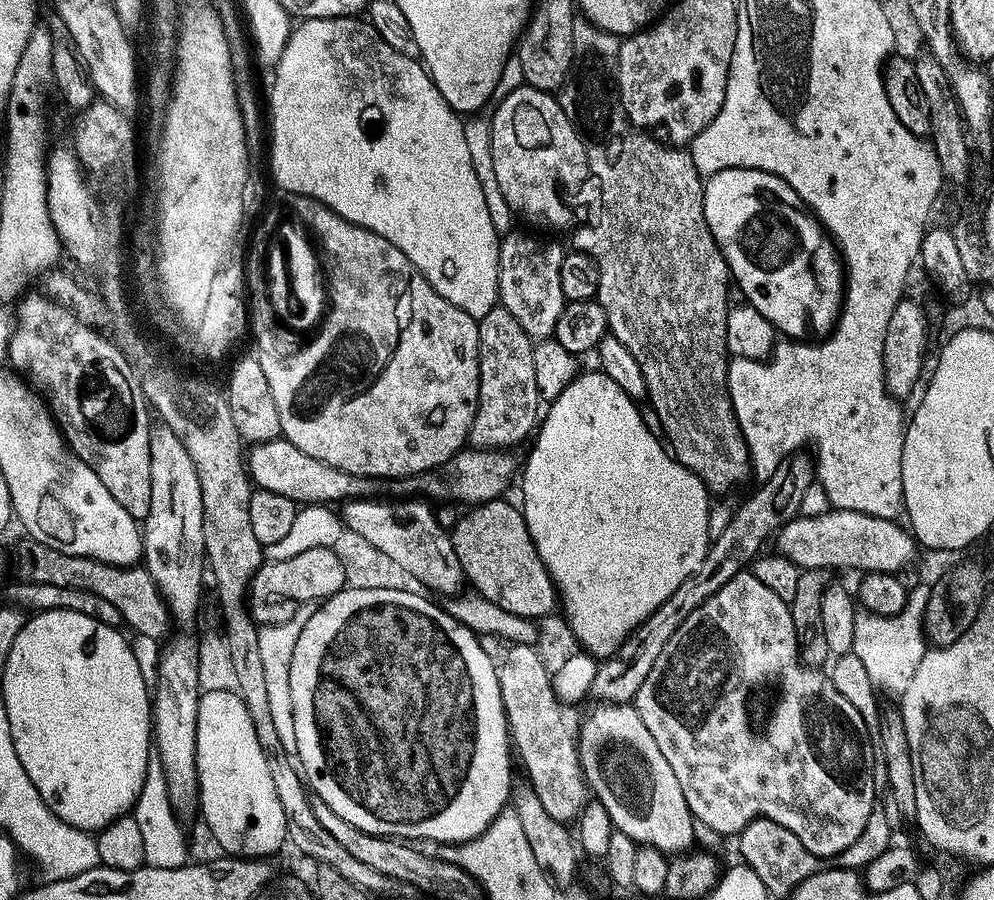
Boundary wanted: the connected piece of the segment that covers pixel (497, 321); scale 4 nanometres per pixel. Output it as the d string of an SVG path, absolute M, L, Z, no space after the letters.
M502 306L490 310L480 326L480 409L474 418L474 426L468 435L468 444L482 452L503 452L519 449L519 444L537 431L542 420L542 399L538 388L537 371L534 368L536 344L526 334L518 318Z

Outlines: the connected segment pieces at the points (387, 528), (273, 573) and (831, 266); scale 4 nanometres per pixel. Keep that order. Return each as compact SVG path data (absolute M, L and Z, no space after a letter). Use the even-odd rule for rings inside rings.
M376 498L366 500L353 500L345 503L342 508L342 520L346 528L354 534L360 534L366 538L371 545L376 546L382 554L386 554L391 561L398 562L403 569L414 574L418 581L435 592L456 592L460 587L465 587L466 577L462 570L462 562L456 553L456 547L452 541L449 529L440 525L440 520L424 504L404 504L408 502L396 502L400 504L379 504L381 501Z
M331 548L310 549L289 561L265 562L258 570L258 574L250 585L250 611L253 620L260 626L271 626L273 624L284 624L290 619L288 604L308 604L311 600L323 602L332 599L346 587L344 564L342 558Z
M731 168L725 172L720 172L717 176L707 177L704 185L704 209L706 210L706 222L710 226L710 234L718 242L722 254L728 263L728 270L732 274L732 279L738 285L743 298L752 306L758 314L768 319L781 337L792 342L808 342L813 338L824 338L835 329L840 313L844 310L844 294L846 291L846 269L842 263L842 257L832 239L824 230L824 225L805 208L800 201L795 190L782 178L774 174L766 174L762 170L750 170L749 168Z

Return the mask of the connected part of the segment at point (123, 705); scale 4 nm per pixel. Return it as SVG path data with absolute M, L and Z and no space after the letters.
M59 608L56 612L41 612L33 615L31 619L25 623L24 629L18 634L18 638L10 650L10 658L6 662L6 670L2 674L2 680L4 680L2 694L6 698L6 710L8 711L8 717L10 718L10 734L14 738L14 750L18 750L18 758L22 758L22 766L26 770L26 774L30 774L30 782L34 782L34 786L38 786L38 794L42 794L42 802L46 802L46 806L50 806L50 810L54 810L54 814L58 814L58 818L62 818L62 822L74 826L79 832L99 834L113 822L119 820L120 817L129 815L129 813L135 809L138 798L142 794L142 786L148 777L149 763L154 756L153 699L150 697L150 685L144 680L142 670L138 666L138 658L134 658L131 643L129 643L127 639L124 641L124 634L123 631L106 626L102 622L98 622L94 617L86 615L85 612L69 612L66 608Z

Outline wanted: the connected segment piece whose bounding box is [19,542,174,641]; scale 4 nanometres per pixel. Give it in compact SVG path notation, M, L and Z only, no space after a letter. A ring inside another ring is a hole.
M27 542L28 544L24 544L20 548L20 580L26 584L41 584L42 586L58 586L59 588L69 588L70 590L74 590L75 592L85 592L88 596L97 596L98 598L103 598L106 602L111 602L118 609L118 614L122 614L122 618L124 619L125 625L130 629L133 628L133 633L136 636L145 636L146 638L154 638L158 641L163 641L165 639L164 635L168 632L168 627L173 627L174 621L172 613L169 612L169 608L164 601L164 597L161 595L159 586L155 584L154 578L151 577L151 574L147 571L144 566L133 566L130 568L119 568L118 566L110 566L109 564L103 564L102 562L98 562L94 558L78 558L77 556L67 556L66 554L62 554L58 550L50 550L46 546L42 546L41 544L35 542Z

